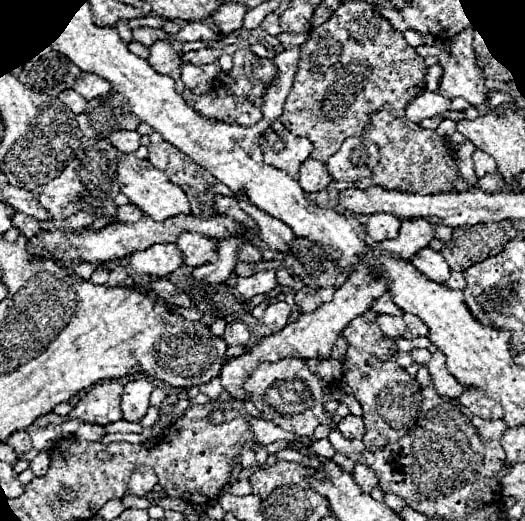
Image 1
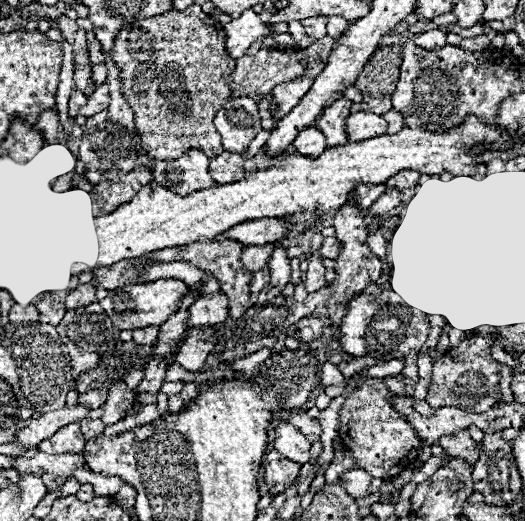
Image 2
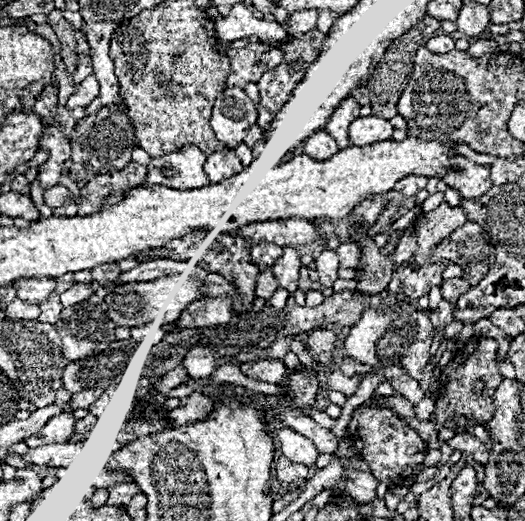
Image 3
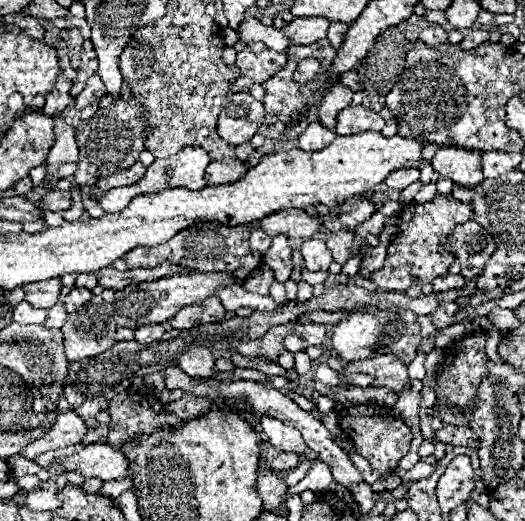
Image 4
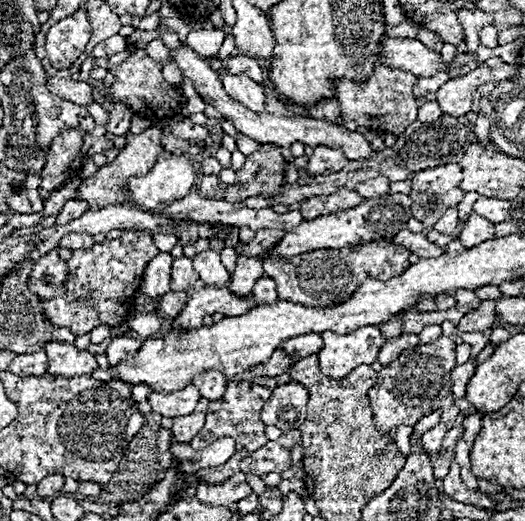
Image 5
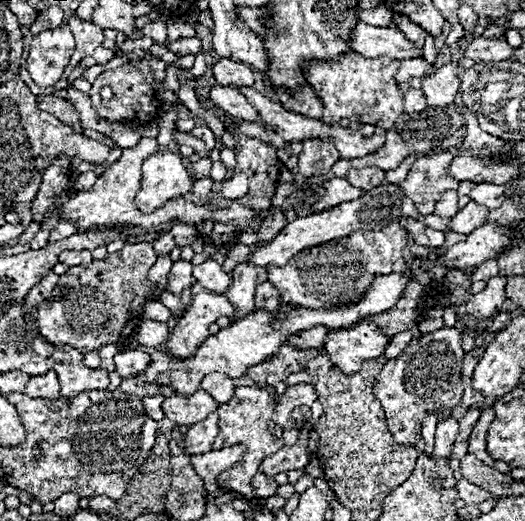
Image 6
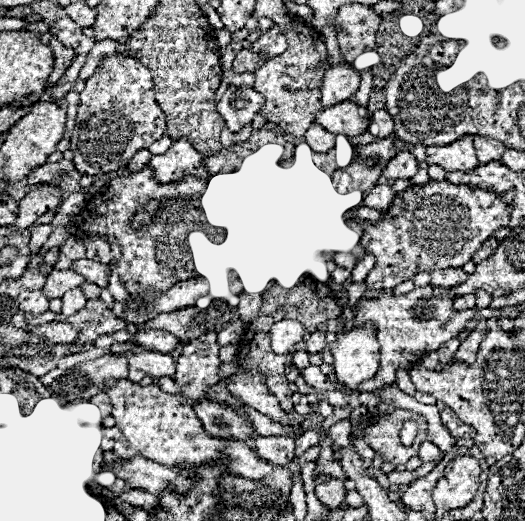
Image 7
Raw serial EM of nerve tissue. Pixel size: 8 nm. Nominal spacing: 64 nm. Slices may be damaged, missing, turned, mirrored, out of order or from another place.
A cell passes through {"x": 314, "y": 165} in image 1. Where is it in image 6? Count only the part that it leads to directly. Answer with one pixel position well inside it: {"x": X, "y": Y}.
{"x": 315, "y": 336}

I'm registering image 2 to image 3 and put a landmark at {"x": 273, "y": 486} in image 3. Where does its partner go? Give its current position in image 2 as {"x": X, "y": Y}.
{"x": 263, "y": 478}

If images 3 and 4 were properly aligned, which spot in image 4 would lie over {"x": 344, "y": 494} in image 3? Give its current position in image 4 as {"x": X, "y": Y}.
{"x": 335, "y": 487}

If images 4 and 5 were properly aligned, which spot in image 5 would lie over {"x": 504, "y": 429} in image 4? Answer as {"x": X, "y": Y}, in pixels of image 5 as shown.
{"x": 20, "y": 93}

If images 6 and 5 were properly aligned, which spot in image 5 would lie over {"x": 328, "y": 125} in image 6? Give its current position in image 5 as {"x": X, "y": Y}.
{"x": 339, "y": 131}

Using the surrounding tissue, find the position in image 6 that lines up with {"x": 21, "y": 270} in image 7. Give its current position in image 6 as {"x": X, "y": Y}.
{"x": 502, "y": 231}

